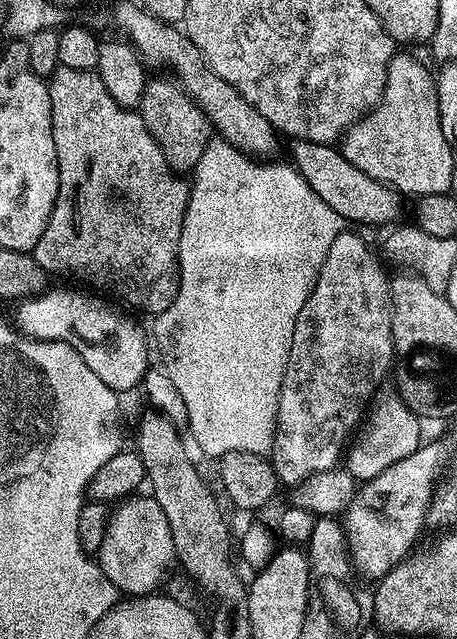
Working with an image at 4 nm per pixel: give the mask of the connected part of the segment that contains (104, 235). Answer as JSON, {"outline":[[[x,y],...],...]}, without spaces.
{"outline":[[[60,68],[58,74],[51,77],[50,91],[52,93],[52,123],[58,129],[54,131],[54,146],[60,170],[60,197],[38,246],[33,248],[30,254],[36,259],[38,266],[42,266],[42,270],[53,277],[73,276],[74,279],[81,280],[85,284],[81,284],[85,289],[96,294],[103,294],[109,301],[125,309],[137,308],[140,312],[149,312],[149,317],[155,318],[176,301],[176,295],[180,289],[180,235],[184,225],[184,215],[188,209],[189,181],[169,169],[162,150],[154,142],[150,130],[146,130],[144,119],[141,118],[139,111],[118,106],[118,102],[110,98],[102,78],[97,76],[95,71]]]}

